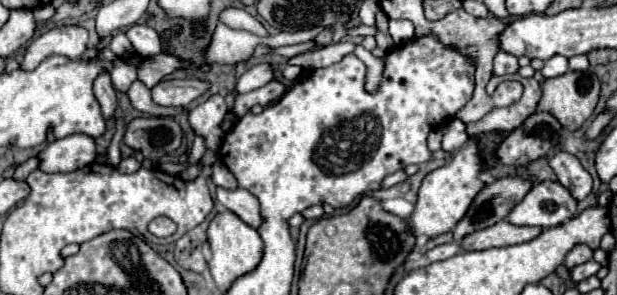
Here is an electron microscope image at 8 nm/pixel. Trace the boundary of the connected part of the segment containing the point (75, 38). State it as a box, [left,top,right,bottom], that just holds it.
[21,26,87,70]

